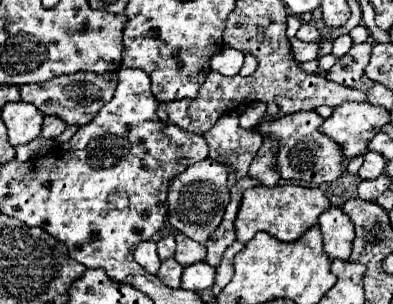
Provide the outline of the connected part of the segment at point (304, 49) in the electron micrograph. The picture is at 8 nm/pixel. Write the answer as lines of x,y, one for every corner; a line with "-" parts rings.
292,38
290,40
290,46
292,46
292,54
296,60
300,62
308,62
308,60
316,60
318,58
318,42
302,42
298,38

